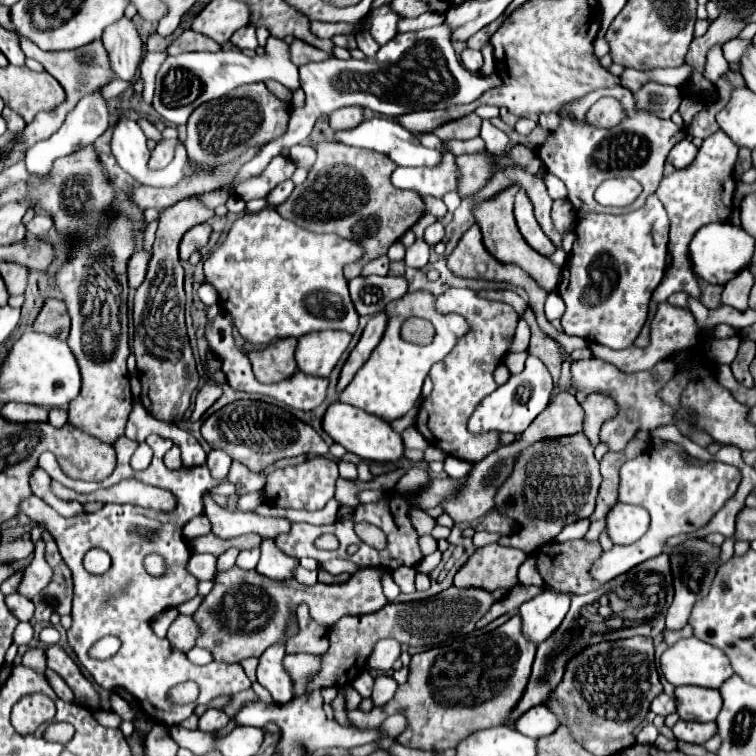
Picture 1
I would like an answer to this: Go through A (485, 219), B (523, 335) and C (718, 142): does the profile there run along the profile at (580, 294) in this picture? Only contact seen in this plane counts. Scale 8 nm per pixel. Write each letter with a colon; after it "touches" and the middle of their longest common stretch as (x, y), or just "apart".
A: touches (562, 278)
B: apart
C: touches (668, 219)

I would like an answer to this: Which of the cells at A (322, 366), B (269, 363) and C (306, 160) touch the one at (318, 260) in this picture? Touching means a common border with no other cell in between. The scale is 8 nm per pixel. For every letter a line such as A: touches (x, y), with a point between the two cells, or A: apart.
A: touches (324, 330)
B: touches (274, 340)
C: apart

